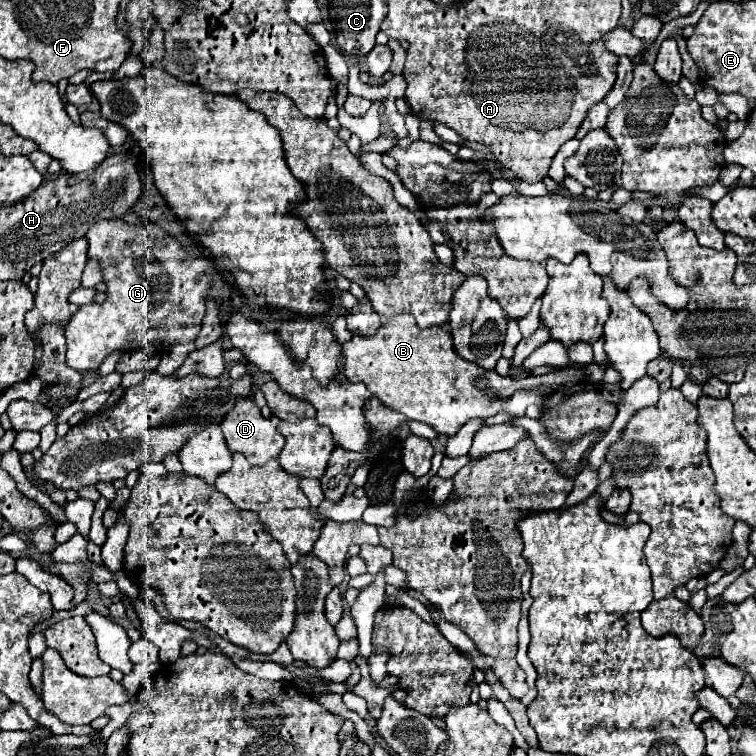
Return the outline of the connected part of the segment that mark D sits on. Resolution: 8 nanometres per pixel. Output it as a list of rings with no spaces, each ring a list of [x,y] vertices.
[[[240,398],[234,406],[234,410],[224,418],[224,422],[220,424],[226,446],[230,452],[240,452],[246,456],[246,460],[254,466],[262,466],[266,464],[270,458],[276,458],[282,452],[284,446],[284,436],[274,428],[274,424],[262,416],[260,408],[254,404],[254,400],[250,398]]]

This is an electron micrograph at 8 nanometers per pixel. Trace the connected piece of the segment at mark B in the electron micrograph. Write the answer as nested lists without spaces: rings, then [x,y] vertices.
[[[396,314],[378,328],[378,332],[370,338],[352,336],[350,342],[342,344],[344,354],[344,372],[350,382],[364,382],[368,390],[380,398],[380,402],[400,414],[404,414],[408,420],[418,420],[428,426],[432,426],[438,434],[454,436],[458,430],[472,418],[488,420],[496,416],[502,410],[502,400],[510,398],[514,392],[522,388],[534,388],[534,376],[526,376],[522,380],[514,378],[502,378],[494,370],[484,370],[482,366],[474,362],[462,360],[454,346],[452,346],[452,334],[446,330],[446,326],[432,326],[432,328],[418,328],[412,314]]]

